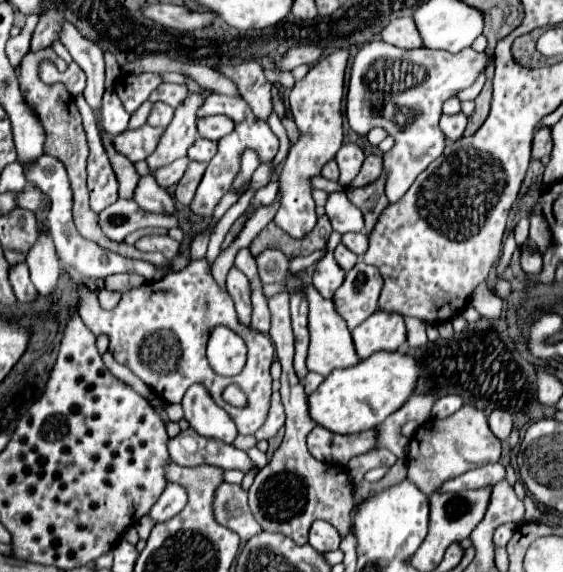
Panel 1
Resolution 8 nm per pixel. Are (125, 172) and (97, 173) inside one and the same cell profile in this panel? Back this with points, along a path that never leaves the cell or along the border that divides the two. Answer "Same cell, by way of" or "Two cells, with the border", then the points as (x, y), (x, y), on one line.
Two cells, with the border (101, 134), (103, 148), (106, 148), (107, 156), (109, 157), (110, 163), (112, 164), (112, 167), (114, 168), (116, 177), (118, 179), (119, 198)

